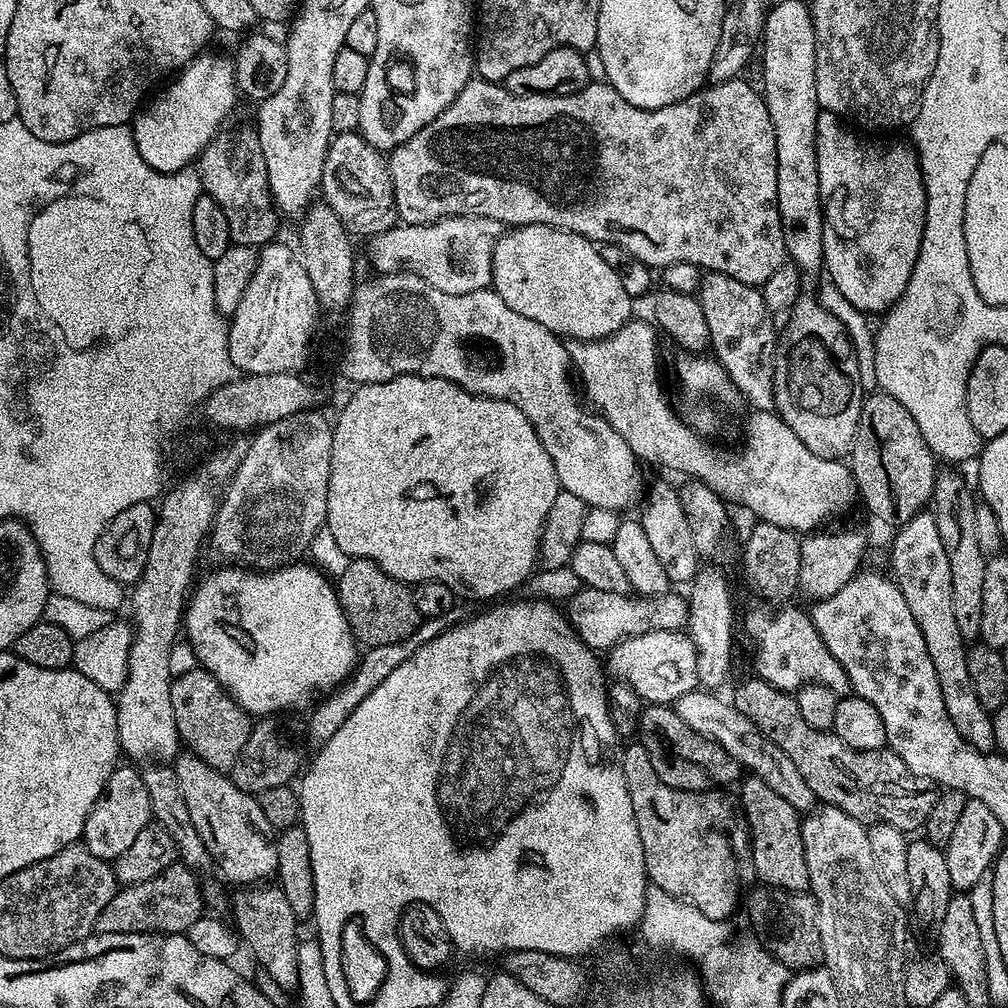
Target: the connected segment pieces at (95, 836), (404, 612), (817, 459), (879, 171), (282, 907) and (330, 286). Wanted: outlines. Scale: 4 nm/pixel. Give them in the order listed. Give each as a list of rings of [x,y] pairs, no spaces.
[[[117,766],[112,769],[104,792],[94,802],[86,818],[82,842],[98,858],[115,862],[134,843],[134,837],[153,819],[150,794],[144,785],[143,775],[132,768]]]
[[[352,558],[347,563],[340,572],[340,581],[337,579],[334,587],[357,641],[369,649],[390,646],[410,638],[422,621],[418,606],[414,606],[412,588],[386,574],[386,570],[379,568],[373,560]]]
[[[633,318],[605,340],[586,340],[567,345],[571,367],[575,375],[576,372],[580,375],[589,398],[597,404],[595,407],[614,426],[614,430],[622,434],[637,460],[645,465],[657,464],[660,468],[681,472],[684,478],[700,480],[729,505],[741,504],[746,511],[753,512],[757,521],[782,526],[797,534],[811,534],[824,526],[822,524],[827,520],[851,510],[852,499],[855,501],[858,496],[851,467],[843,459],[827,460],[806,450],[806,446],[802,446],[802,438],[798,438],[798,434],[794,434],[794,430],[790,430],[790,426],[786,426],[786,422],[775,411],[751,413],[741,448],[715,448],[707,444],[704,441],[707,439],[682,418],[674,404],[672,409],[660,385],[660,348],[656,345],[658,329],[655,323],[645,320]]]
[[[821,110],[816,119],[818,186],[820,205],[824,207],[823,271],[827,279],[838,286],[843,297],[860,312],[883,314],[898,302],[906,290],[906,282],[910,282],[924,237],[926,190],[920,173],[920,159],[911,143],[892,140],[884,145],[882,141],[871,140],[863,134],[868,135],[849,126],[833,112]]]
[[[248,886],[236,896],[232,910],[240,936],[248,943],[252,956],[264,967],[264,972],[284,992],[295,993],[300,986],[298,974],[298,935],[296,918],[283,891],[278,886]]]
[[[325,202],[313,203],[303,213],[304,221],[300,224],[300,244],[298,252],[310,282],[316,290],[325,309],[347,309],[352,300],[352,241],[353,237],[339,221],[337,214]]]

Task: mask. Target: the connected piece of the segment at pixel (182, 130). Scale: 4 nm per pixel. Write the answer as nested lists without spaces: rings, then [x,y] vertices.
[[[208,55],[197,56],[152,105],[141,107],[131,121],[138,152],[156,172],[177,172],[189,167],[213,136],[221,131],[223,120],[238,97],[233,61]]]

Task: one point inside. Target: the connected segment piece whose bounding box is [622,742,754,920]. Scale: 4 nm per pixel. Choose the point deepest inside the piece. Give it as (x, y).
(697, 847)

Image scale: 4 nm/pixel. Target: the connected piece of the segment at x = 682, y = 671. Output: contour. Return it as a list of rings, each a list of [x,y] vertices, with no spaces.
[[[654,630],[650,634],[638,634],[623,640],[621,644],[611,649],[612,668],[615,675],[627,684],[634,686],[640,699],[648,704],[671,705],[682,694],[697,691],[698,681],[696,679],[696,647],[692,637],[683,631],[671,632],[670,630]]]

